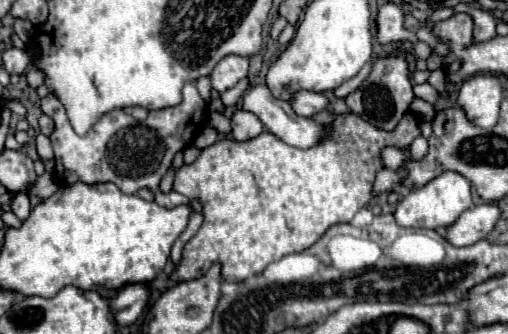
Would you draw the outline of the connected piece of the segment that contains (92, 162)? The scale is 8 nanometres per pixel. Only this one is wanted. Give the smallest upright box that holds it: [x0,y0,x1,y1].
[42,82,208,194]

